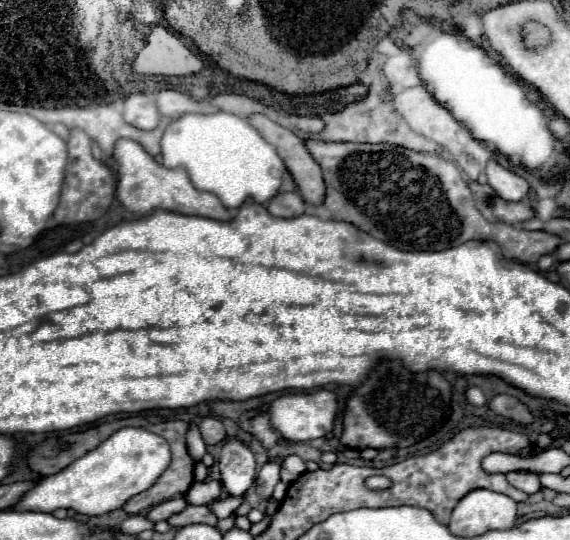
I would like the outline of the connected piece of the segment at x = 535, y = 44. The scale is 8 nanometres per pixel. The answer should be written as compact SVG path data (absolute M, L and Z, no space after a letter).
M526 20L520 28L520 38L526 48L542 48L550 42L550 30L536 20Z

